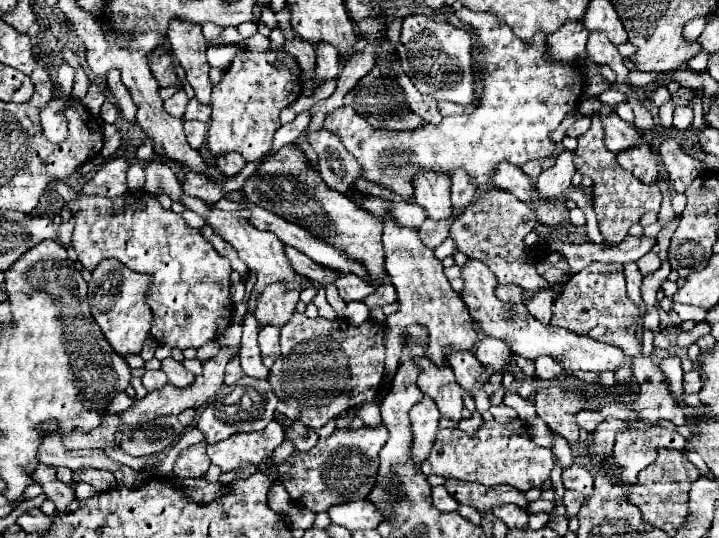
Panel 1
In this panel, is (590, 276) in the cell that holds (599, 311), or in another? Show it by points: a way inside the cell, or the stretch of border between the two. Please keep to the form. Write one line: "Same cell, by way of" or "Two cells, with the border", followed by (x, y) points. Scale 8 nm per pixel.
Same cell, by way of (600, 304), (582, 287)

